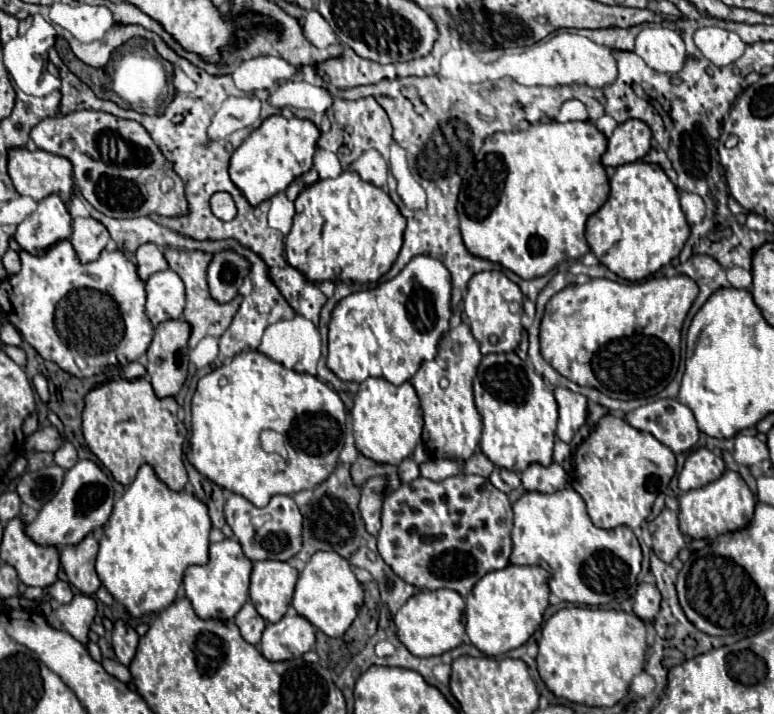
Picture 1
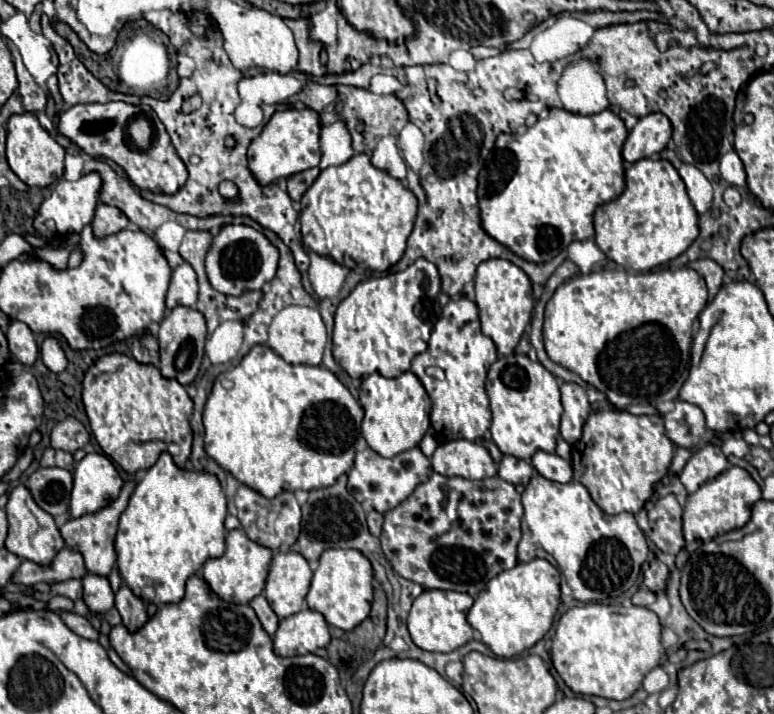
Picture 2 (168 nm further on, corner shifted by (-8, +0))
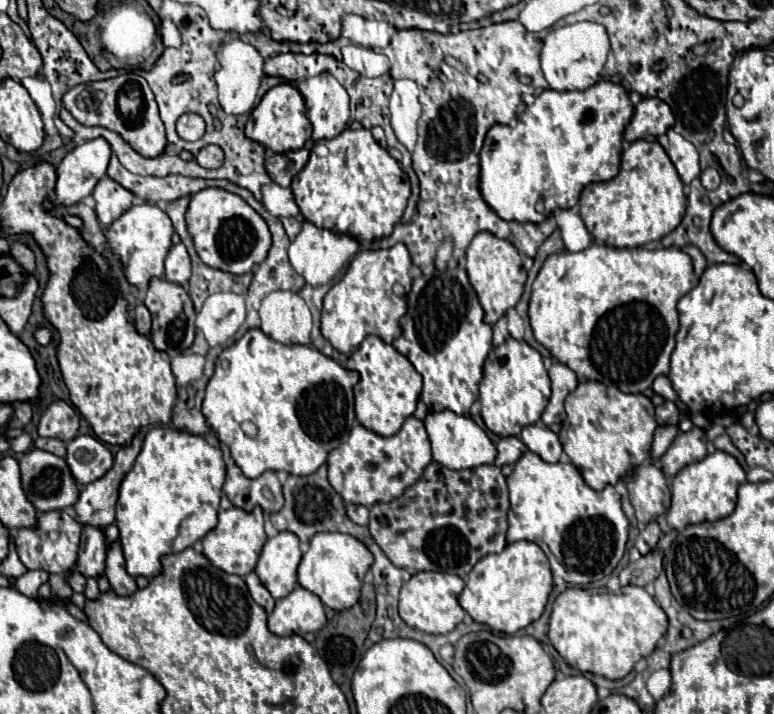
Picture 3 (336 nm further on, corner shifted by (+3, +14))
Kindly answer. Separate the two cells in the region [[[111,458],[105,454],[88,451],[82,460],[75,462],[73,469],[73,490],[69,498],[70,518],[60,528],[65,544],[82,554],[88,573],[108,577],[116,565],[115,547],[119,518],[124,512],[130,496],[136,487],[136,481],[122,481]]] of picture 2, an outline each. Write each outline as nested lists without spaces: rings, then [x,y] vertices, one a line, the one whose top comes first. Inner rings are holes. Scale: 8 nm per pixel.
[[[92,450],[88,451],[82,460],[75,462],[73,490],[69,498],[69,515],[71,517],[78,518],[84,514],[94,514],[118,498],[125,482],[120,478],[117,467],[111,458]]]
[[[130,480],[123,484],[120,494],[116,500],[112,500],[108,506],[94,512],[94,514],[84,514],[78,518],[70,516],[64,525],[60,528],[60,534],[65,540],[65,544],[71,546],[72,549],[78,550],[82,554],[85,562],[85,569],[88,573],[98,574],[100,577],[108,577],[112,567],[116,565],[117,553],[115,547],[116,533],[119,528],[119,518],[124,512],[130,496],[136,487],[136,481]]]

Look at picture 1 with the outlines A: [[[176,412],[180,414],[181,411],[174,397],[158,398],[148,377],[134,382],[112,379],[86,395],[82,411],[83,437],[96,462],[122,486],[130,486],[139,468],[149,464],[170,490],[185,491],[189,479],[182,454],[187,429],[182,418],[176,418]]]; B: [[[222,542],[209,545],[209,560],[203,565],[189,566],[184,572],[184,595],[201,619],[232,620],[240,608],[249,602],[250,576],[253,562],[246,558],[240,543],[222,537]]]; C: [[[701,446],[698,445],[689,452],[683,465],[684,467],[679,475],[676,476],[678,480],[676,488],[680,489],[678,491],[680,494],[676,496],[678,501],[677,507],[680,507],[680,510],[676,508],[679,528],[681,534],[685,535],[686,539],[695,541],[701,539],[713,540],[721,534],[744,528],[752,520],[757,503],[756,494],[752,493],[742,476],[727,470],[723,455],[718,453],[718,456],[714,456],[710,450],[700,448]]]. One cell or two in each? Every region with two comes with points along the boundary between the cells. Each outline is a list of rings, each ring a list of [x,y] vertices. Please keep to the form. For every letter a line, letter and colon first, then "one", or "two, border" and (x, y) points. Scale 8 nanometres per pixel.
A: one
B: one
C: two, border (726, 470), (712, 481), (680, 493)

